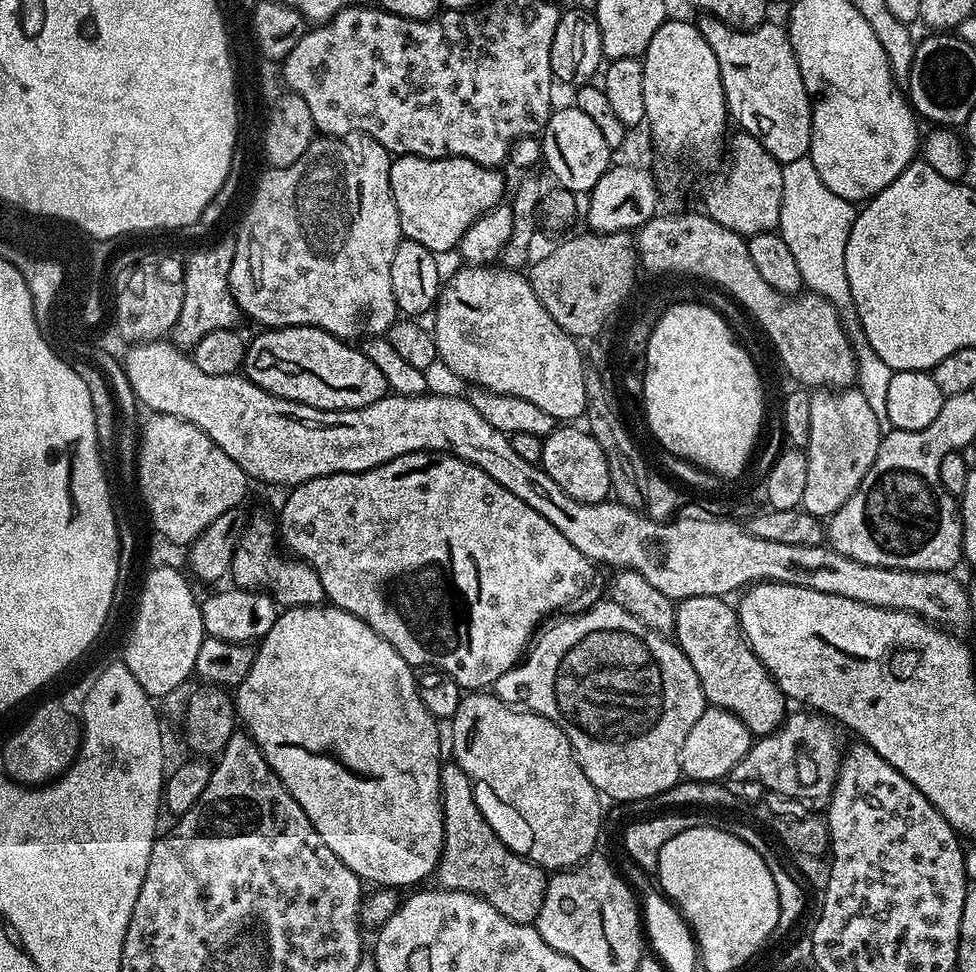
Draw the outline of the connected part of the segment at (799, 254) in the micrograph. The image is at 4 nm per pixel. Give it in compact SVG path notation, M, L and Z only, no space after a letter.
M811 158L795 160L782 170L782 214L779 233L798 262L803 287L826 298L841 310L852 308L850 282L846 278L846 238L850 238L857 209L853 201L838 198L814 170Z

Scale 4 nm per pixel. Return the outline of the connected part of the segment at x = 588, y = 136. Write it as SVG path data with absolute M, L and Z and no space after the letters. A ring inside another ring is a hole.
M574 106L557 107L553 111L552 117L544 127L542 139L544 139L542 160L545 165L548 163L549 170L547 169L547 171L551 173L554 180L554 175L556 175L555 183L559 187L568 188L571 192L591 193L602 178L602 174L606 174L613 163L613 149L608 147L606 138L602 138L598 125L587 114L582 114L582 110L578 110Z

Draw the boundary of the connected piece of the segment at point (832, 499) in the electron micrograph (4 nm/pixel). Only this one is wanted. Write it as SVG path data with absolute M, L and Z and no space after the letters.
M859 387L816 390L811 398L806 494L802 494L802 507L812 516L831 518L850 494L858 490L870 466L874 466L874 458L880 453L882 434L878 430L878 418L874 418L874 410L870 410Z

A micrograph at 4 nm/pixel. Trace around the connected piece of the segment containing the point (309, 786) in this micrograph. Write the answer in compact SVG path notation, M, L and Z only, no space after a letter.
M317 606L314 608L284 608L277 615L274 626L270 626L270 634L259 641L255 649L250 674L234 689L234 703L239 723L243 731L252 737L252 741L260 747L260 753L275 772L276 777L286 786L286 790L302 806L306 818L318 830L318 838L338 854L340 861L360 877L361 881L372 883L372 886L401 890L420 886L424 879L435 873L442 846L444 845L444 807L440 801L440 732L435 716L426 710L416 689L417 673L413 665L406 663L402 654L386 642L386 638L378 635L362 618L350 614L335 606Z

